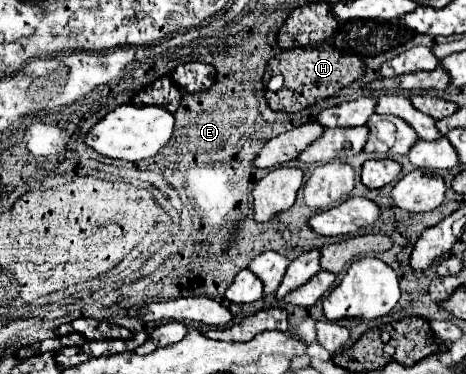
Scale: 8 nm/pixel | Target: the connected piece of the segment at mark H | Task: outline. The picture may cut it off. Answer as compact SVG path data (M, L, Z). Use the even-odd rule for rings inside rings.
M320 44L320 46L294 48L294 50L280 52L276 58L270 60L264 80L278 74L284 76L284 86L278 92L266 92L268 106L278 112L298 112L308 106L314 106L316 102L324 98L334 96L340 88L362 78L364 64L362 64L362 58L356 54L342 54L328 44Z

